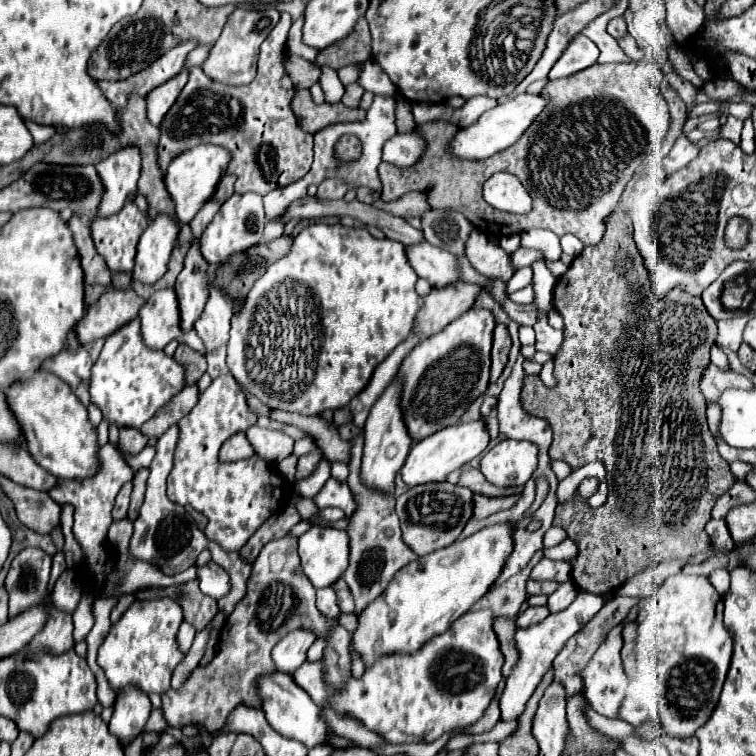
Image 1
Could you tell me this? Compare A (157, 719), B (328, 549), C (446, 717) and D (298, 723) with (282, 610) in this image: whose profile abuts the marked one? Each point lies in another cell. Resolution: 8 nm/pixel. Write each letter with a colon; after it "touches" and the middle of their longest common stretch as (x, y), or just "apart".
A: touches (165, 716)
B: touches (301, 565)
C: touches (328, 683)
D: touches (255, 686)

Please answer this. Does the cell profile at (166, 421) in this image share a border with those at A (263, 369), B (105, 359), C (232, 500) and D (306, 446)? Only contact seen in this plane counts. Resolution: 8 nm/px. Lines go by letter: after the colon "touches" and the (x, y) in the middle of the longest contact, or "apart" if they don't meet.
A: apart
B: touches (161, 407)
C: touches (191, 409)
D: apart

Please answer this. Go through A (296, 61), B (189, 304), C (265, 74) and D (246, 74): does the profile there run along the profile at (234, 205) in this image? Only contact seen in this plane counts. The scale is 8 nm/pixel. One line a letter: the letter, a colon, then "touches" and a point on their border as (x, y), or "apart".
A: apart
B: touches (202, 254)
C: touches (249, 191)
D: apart

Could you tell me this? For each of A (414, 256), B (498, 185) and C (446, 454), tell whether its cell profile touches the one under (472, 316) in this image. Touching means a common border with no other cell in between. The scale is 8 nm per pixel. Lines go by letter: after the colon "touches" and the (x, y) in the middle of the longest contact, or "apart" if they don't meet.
A: apart
B: apart
C: touches (438, 430)

